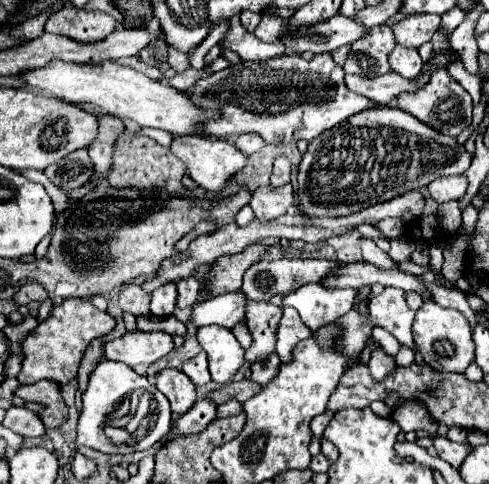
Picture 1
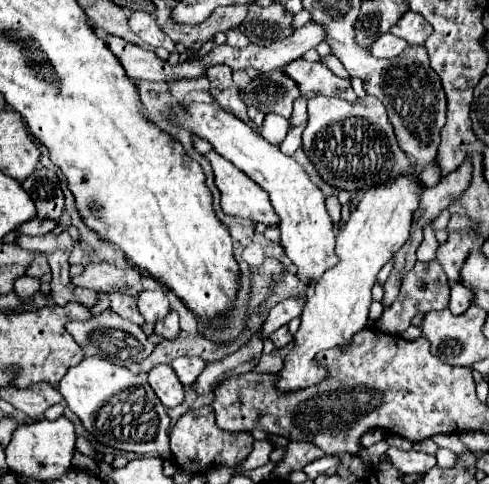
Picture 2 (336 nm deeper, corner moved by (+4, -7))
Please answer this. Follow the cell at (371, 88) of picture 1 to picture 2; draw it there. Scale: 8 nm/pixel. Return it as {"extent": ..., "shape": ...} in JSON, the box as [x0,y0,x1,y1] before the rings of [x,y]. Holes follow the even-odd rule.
{"extent":[283,59,355,101],"shape":[[[297,59],[297,61],[289,63],[289,67],[283,67],[283,69],[287,75],[291,75],[291,79],[297,81],[303,95],[321,93],[321,95],[329,95],[329,97],[341,97],[347,101],[355,99],[351,85],[345,83],[345,79],[331,73],[321,61],[311,63],[311,61]]]}

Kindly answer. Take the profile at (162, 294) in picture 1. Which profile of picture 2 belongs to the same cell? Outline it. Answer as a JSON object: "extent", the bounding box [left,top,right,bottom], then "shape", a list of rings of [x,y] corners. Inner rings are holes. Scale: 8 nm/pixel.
{"extent":[137,287,169,323],"shape":[[[161,287],[153,291],[143,291],[137,297],[137,305],[147,323],[157,323],[169,313],[169,299]]]}

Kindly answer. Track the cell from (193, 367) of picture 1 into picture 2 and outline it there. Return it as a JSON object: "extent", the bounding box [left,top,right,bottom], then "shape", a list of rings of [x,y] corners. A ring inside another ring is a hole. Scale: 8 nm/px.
{"extent":[171,357,205,387],"shape":[[[181,357],[181,359],[175,359],[171,363],[171,367],[175,369],[179,381],[185,387],[191,387],[197,381],[197,377],[201,375],[201,371],[205,367],[205,361],[203,359],[197,359],[197,357]]]}

